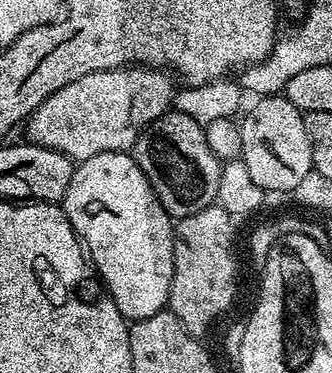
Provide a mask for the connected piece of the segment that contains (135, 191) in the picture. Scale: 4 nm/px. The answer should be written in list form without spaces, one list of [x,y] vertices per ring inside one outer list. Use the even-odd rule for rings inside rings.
[[[129,152],[101,153],[92,155],[92,159],[87,161],[77,162],[72,183],[68,183],[68,191],[60,204],[88,254],[94,272],[127,322],[148,319],[148,315],[156,315],[167,308],[174,274],[174,225],[156,191],[152,191],[144,171],[140,171]]]

